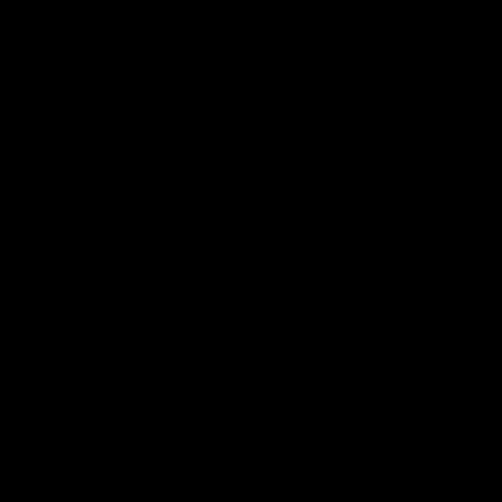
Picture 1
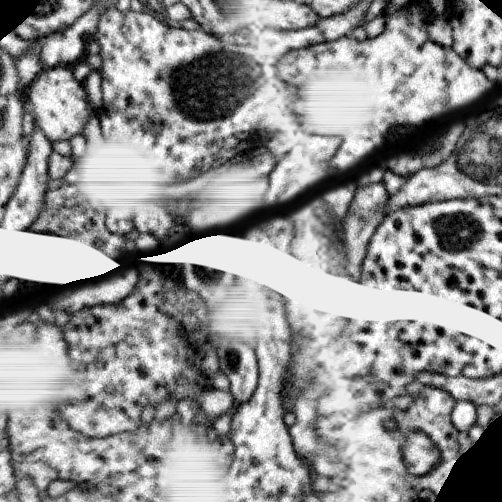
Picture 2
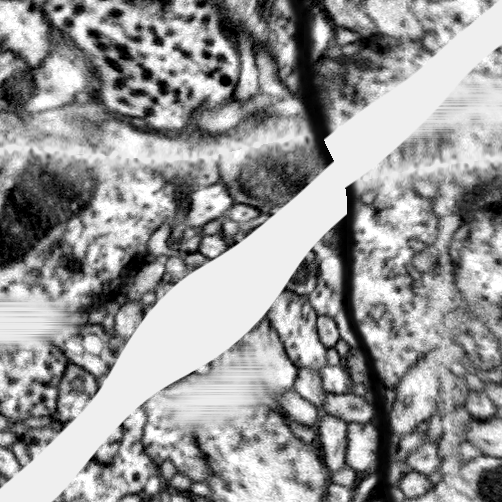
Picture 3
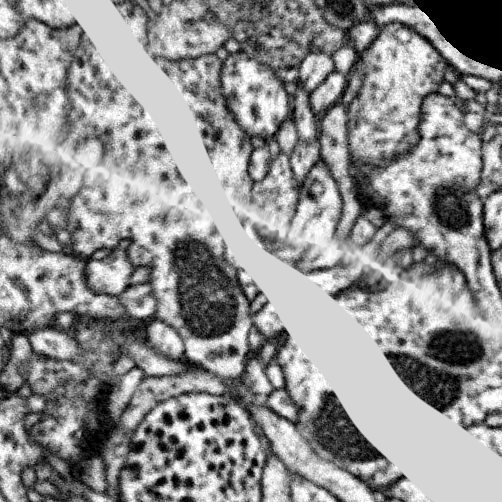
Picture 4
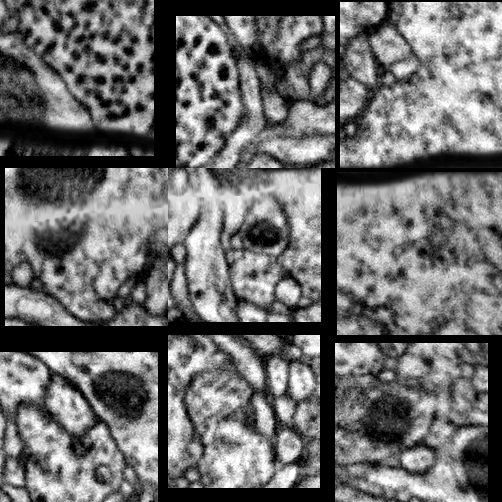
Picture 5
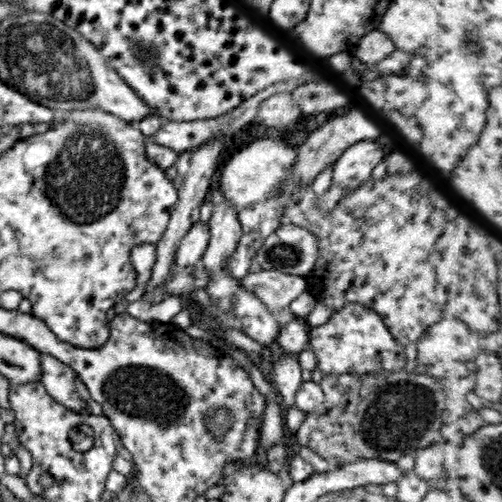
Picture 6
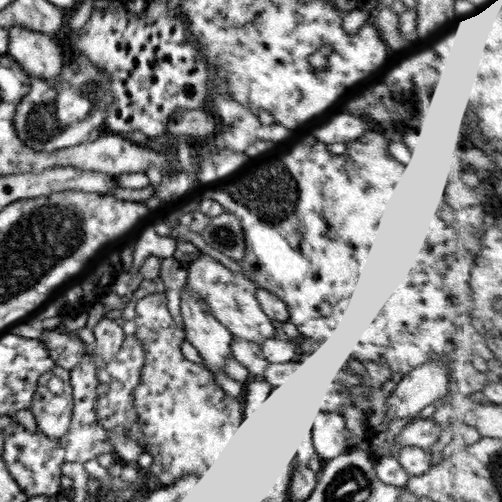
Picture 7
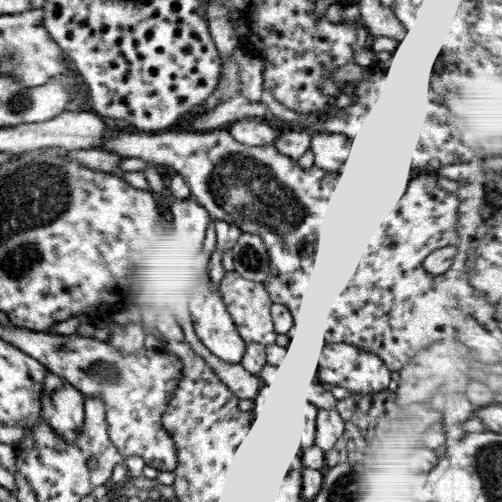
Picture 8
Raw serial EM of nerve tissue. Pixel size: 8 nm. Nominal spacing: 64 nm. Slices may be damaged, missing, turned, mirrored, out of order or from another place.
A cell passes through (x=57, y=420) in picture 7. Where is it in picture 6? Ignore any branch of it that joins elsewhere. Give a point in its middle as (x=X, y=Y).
(x=62, y=383)

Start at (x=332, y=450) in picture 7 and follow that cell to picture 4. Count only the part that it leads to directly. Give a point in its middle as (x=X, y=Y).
(x=314, y=68)

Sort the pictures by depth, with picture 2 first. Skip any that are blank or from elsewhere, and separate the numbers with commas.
2, 6, 5, 4, 8, 3, 7

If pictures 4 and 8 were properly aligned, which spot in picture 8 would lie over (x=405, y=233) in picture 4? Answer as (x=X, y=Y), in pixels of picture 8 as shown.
(x=132, y=338)

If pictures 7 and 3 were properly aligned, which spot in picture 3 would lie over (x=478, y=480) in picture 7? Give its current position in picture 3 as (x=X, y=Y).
(x=472, y=501)

